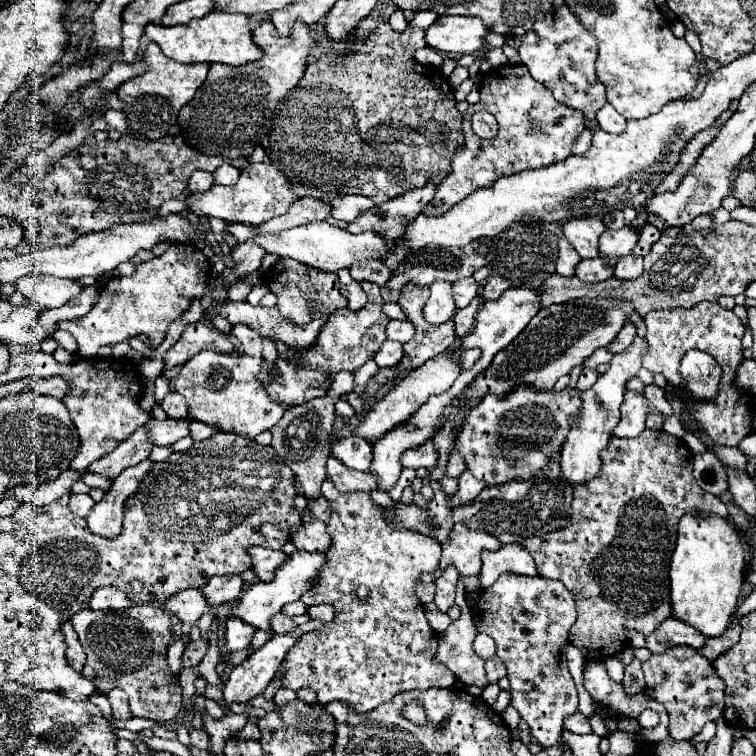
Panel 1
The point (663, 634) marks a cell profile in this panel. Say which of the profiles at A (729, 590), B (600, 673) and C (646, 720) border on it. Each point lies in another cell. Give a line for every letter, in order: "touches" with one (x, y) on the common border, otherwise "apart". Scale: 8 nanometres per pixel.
A: touches (690, 625)
B: apart
C: apart

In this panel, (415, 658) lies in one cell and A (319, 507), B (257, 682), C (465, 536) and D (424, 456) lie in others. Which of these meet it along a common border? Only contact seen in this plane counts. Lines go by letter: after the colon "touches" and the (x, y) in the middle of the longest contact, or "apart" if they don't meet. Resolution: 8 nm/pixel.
A: touches (329, 505)
B: touches (296, 641)
C: touches (440, 555)
D: apart

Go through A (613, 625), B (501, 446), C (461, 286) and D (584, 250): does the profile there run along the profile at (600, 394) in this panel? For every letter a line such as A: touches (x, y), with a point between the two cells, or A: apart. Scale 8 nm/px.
A: touches (601, 465)
B: touches (570, 425)
C: apart
D: apart

